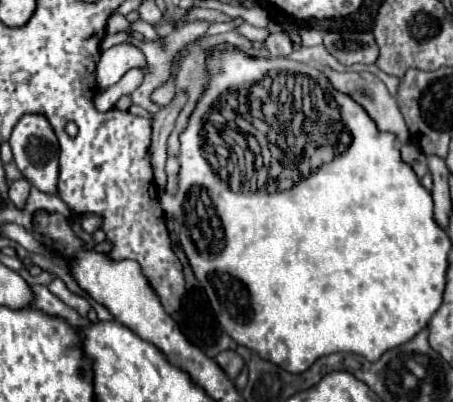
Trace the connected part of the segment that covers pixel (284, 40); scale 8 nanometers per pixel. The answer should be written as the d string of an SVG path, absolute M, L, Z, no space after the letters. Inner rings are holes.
M285 32L271 34L265 40L265 46L267 46L271 56L289 56L293 52L293 42L291 42L291 38Z

